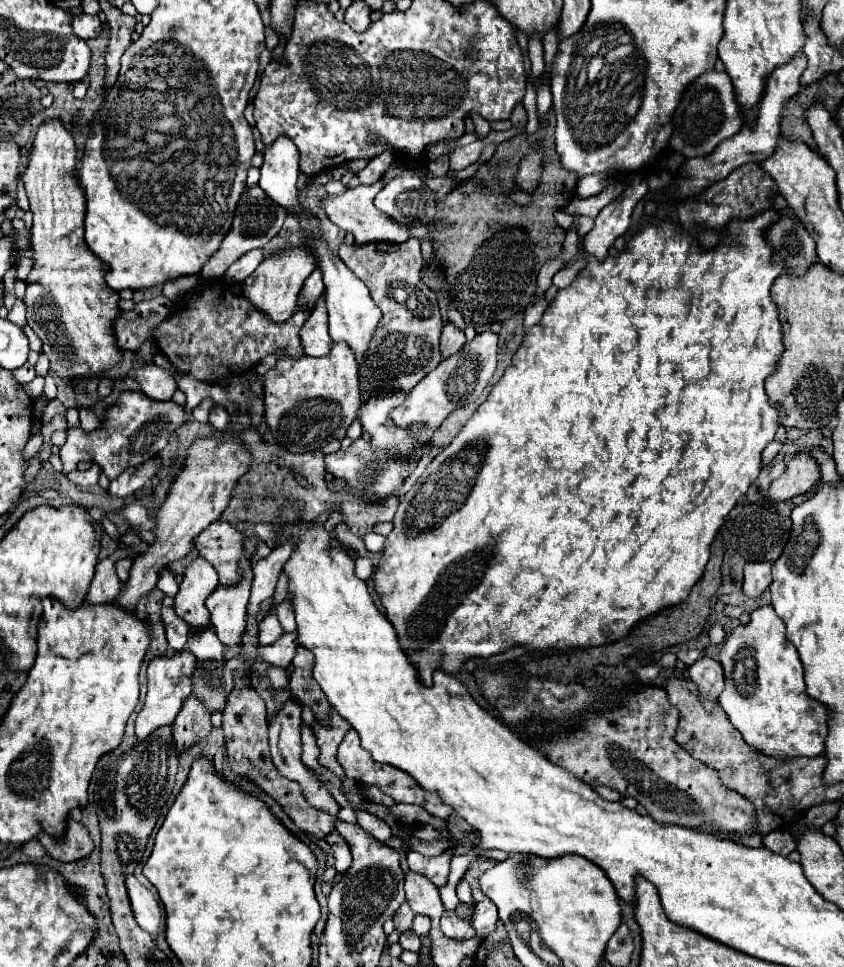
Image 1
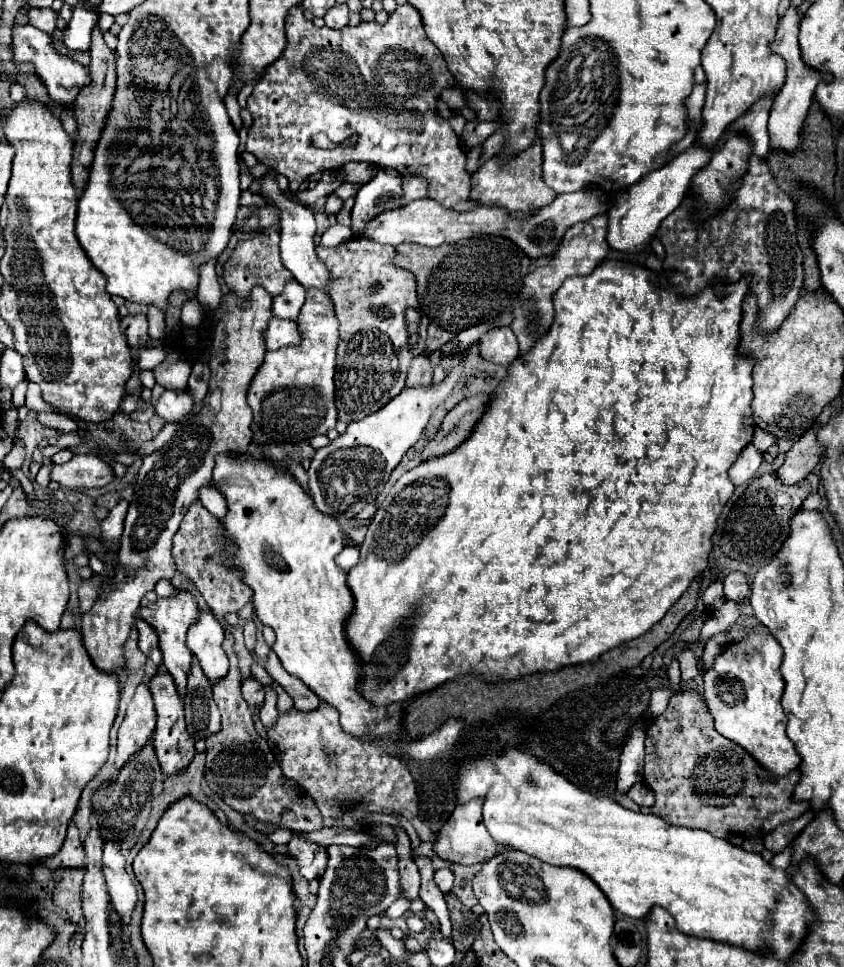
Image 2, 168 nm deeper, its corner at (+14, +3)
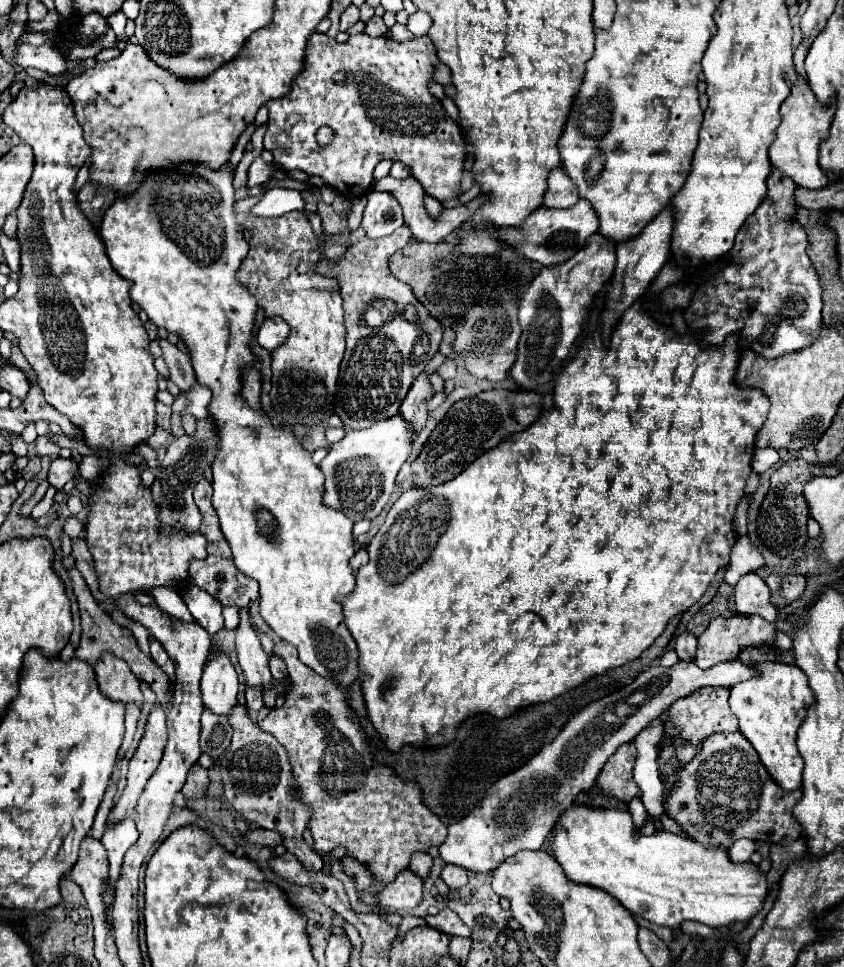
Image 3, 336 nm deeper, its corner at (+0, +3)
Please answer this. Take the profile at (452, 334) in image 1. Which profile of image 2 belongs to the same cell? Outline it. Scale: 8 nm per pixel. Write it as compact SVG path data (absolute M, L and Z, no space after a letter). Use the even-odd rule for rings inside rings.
M427 354L417 356L407 372L407 380L405 380L405 388L413 388L413 386L425 386L431 384L433 378L433 368L431 368L431 360Z

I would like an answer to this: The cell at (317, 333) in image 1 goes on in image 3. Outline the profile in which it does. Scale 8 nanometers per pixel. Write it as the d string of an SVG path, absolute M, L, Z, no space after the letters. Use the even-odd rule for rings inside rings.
M273 316L273 318L265 318L265 322L261 324L259 334L257 334L257 342L261 344L261 348L273 352L277 346L285 344L289 334L291 334L289 324L285 320L281 320L279 316Z

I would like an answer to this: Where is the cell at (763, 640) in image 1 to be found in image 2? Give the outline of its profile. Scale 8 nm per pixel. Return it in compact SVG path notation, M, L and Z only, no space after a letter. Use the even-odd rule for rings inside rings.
M765 626L745 628L749 634L743 642L729 644L715 660L715 666L703 674L709 712L715 720L715 730L725 738L745 748L761 766L775 776L787 776L799 768L801 758L785 734L787 714L781 708L783 676L779 672L783 650Z

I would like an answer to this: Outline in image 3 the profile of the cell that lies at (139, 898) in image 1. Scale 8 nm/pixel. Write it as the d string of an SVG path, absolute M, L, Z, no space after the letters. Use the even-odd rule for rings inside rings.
M121 820L119 824L107 822L107 830L105 830L101 842L103 842L107 856L109 856L109 878L111 878L111 882L119 880L123 856L135 844L137 836L139 836L139 832L137 832L133 820Z

